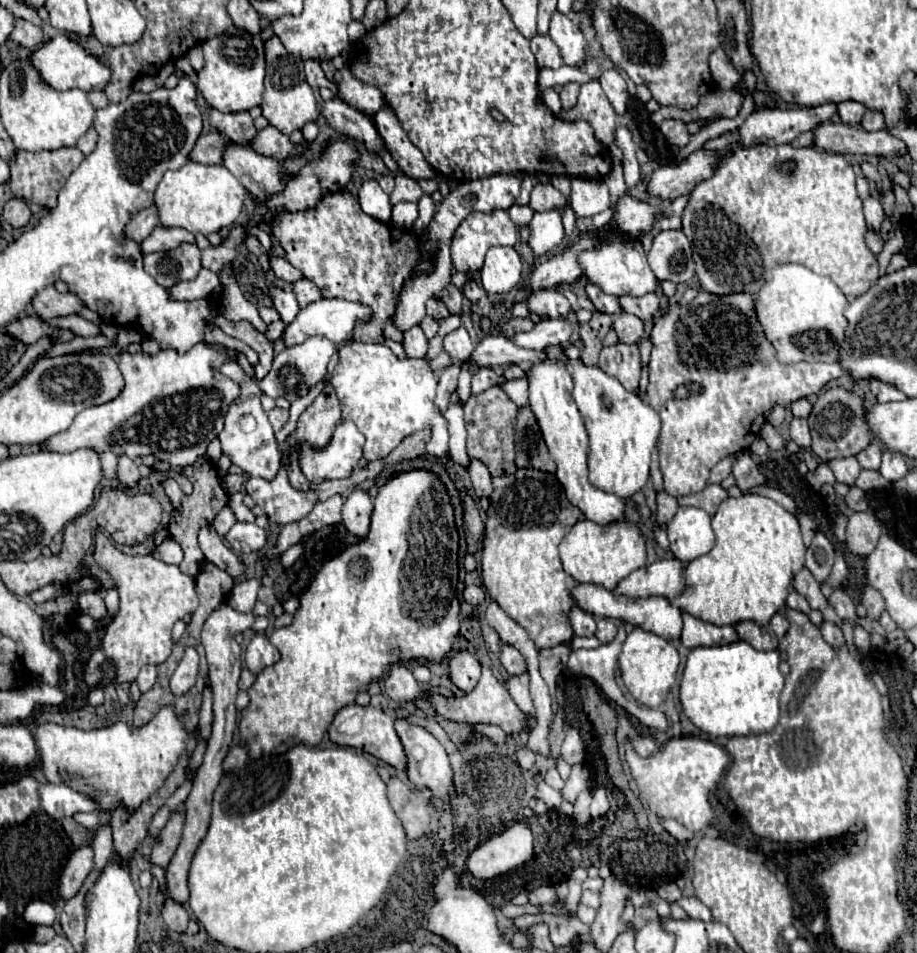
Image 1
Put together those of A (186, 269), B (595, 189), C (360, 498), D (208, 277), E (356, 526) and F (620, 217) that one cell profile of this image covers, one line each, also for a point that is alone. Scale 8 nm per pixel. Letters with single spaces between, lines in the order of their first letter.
A
B
C E
D
F

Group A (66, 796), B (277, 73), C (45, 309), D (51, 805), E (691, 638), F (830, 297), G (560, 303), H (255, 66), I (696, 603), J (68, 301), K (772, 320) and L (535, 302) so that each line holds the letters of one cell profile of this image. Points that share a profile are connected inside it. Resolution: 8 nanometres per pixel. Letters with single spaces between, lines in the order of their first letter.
A D
B
C J
E
F K
G L
H
I

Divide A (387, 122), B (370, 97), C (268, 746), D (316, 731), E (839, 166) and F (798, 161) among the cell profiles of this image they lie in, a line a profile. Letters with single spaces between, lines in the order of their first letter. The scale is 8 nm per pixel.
A
B
C D
E F

